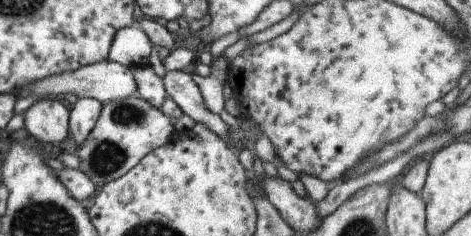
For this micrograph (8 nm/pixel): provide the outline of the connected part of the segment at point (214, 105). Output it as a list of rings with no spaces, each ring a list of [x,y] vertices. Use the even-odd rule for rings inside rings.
[[[223,55],[213,63],[210,67],[210,75],[207,77],[199,76],[192,71],[189,73],[193,83],[197,85],[199,93],[203,99],[203,105],[207,107],[207,111],[219,114],[223,109],[223,95],[221,95],[221,88],[223,81],[226,81],[226,73],[228,70],[227,61]]]

